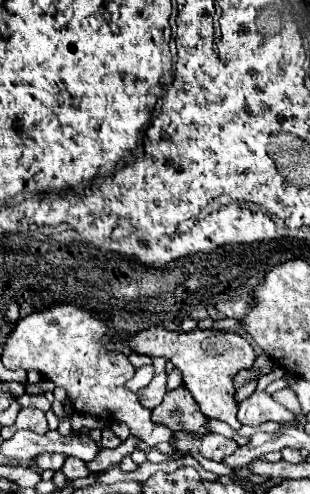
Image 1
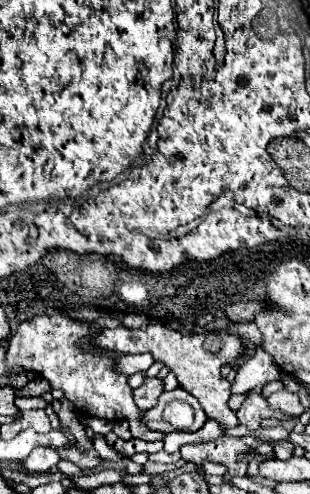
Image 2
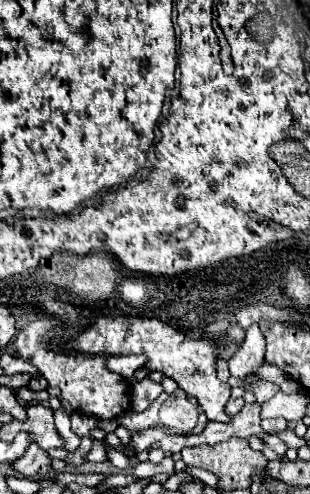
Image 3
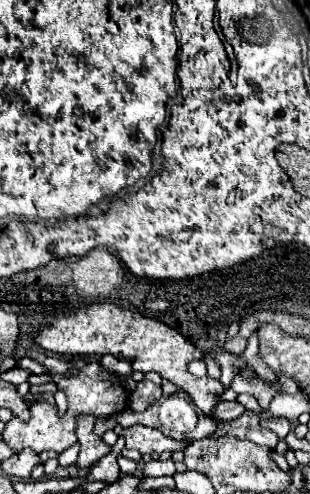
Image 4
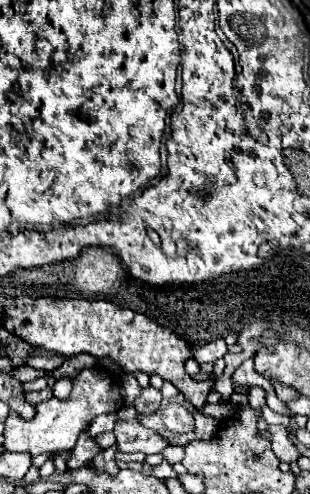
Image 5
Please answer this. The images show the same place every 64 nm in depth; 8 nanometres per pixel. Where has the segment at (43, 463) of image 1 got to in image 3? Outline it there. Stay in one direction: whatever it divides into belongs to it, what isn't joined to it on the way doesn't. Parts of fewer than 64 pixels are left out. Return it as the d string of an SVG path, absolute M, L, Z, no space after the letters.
M32 444L32 448L28 448L28 452L14 462L14 468L24 476L24 478L36 478L42 466L50 466L52 458L46 454L46 450L38 448L36 444Z

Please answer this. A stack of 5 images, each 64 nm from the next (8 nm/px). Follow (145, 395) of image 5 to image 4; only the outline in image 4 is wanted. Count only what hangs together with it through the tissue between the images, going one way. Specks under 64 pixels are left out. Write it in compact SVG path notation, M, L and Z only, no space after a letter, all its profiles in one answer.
M142 380L142 382L136 384L134 392L130 394L130 408L134 412L142 412L150 404L160 400L160 396L162 396L162 388L160 386L156 386L156 384L148 382L148 380Z

